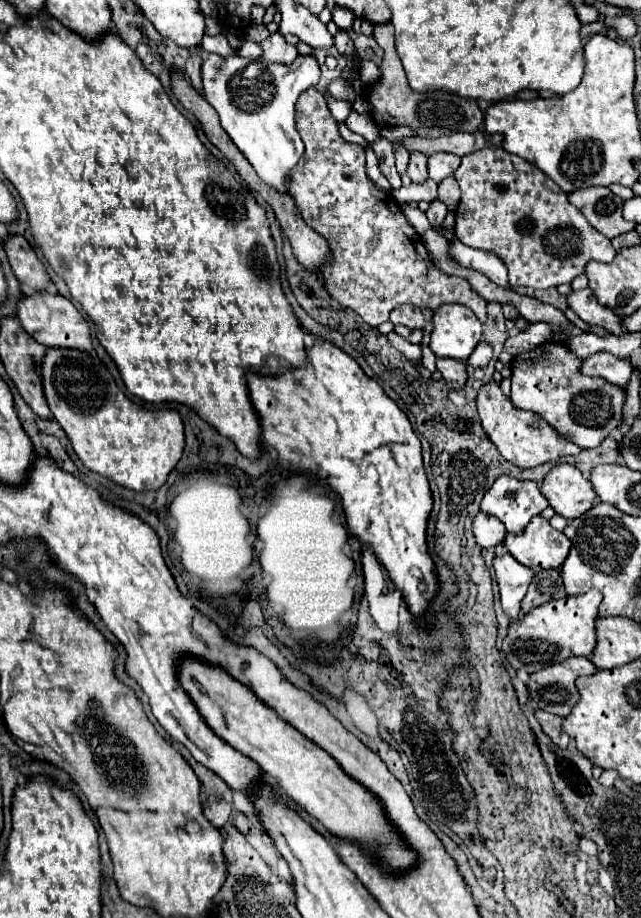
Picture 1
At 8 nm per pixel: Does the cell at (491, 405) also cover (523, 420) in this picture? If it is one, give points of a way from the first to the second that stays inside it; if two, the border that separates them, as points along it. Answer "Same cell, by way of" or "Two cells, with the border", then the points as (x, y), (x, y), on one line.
Same cell, by way of (504, 418)

